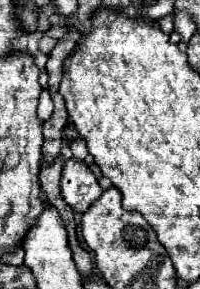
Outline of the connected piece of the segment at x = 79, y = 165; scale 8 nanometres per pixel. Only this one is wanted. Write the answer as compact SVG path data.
M71 157L63 167L61 177L61 195L67 205L71 205L73 211L87 211L89 205L103 193L103 189L97 183L97 177L85 165L85 161L77 161Z

